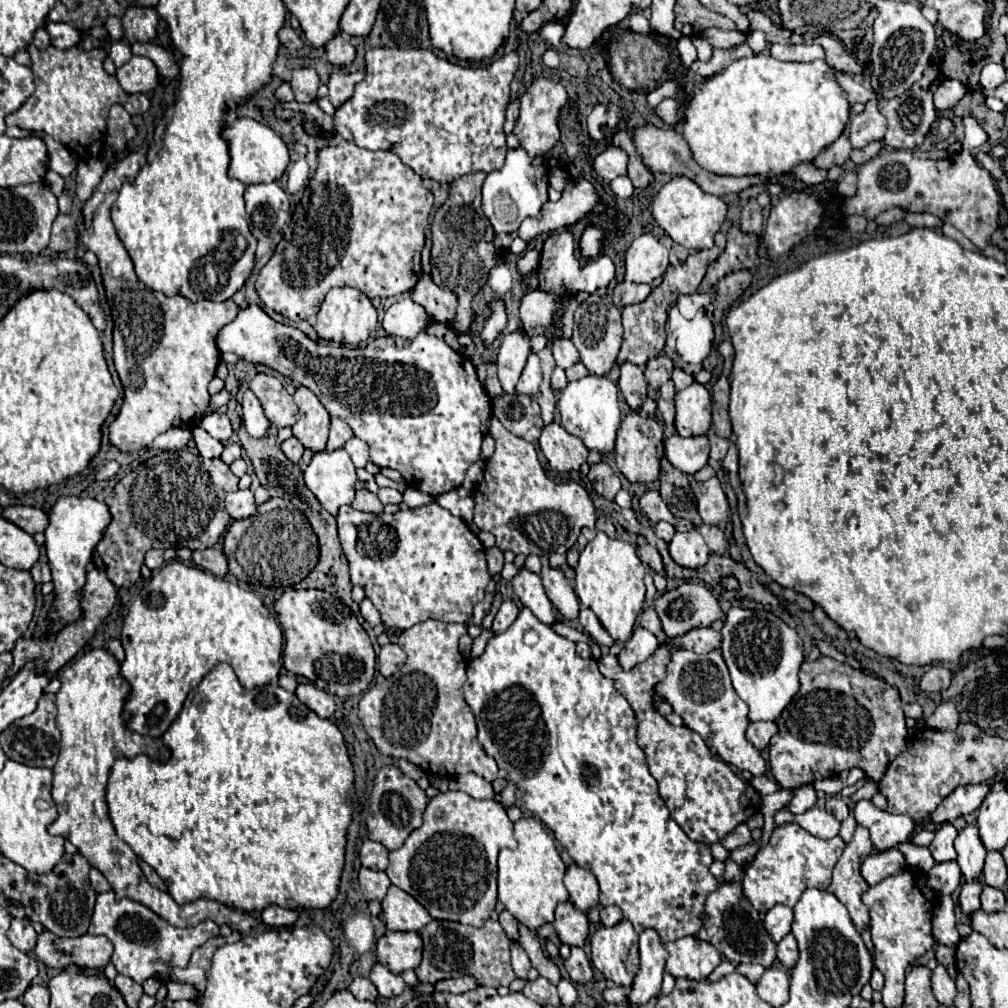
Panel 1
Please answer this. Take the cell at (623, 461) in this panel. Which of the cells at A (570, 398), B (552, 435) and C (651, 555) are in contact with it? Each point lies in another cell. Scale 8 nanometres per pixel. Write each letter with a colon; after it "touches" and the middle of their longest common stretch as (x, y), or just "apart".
A: touches (616, 433)
B: apart
C: apart

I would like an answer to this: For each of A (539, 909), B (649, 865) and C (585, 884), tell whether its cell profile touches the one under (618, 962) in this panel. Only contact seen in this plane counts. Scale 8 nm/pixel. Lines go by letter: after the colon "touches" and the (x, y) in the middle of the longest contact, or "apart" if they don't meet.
A: apart
B: touches (631, 924)
C: apart

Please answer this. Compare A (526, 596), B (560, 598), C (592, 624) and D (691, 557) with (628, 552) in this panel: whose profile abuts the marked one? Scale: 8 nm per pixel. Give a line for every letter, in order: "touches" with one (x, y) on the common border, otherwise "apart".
A: apart
B: touches (576, 593)
C: touches (600, 622)
D: apart

